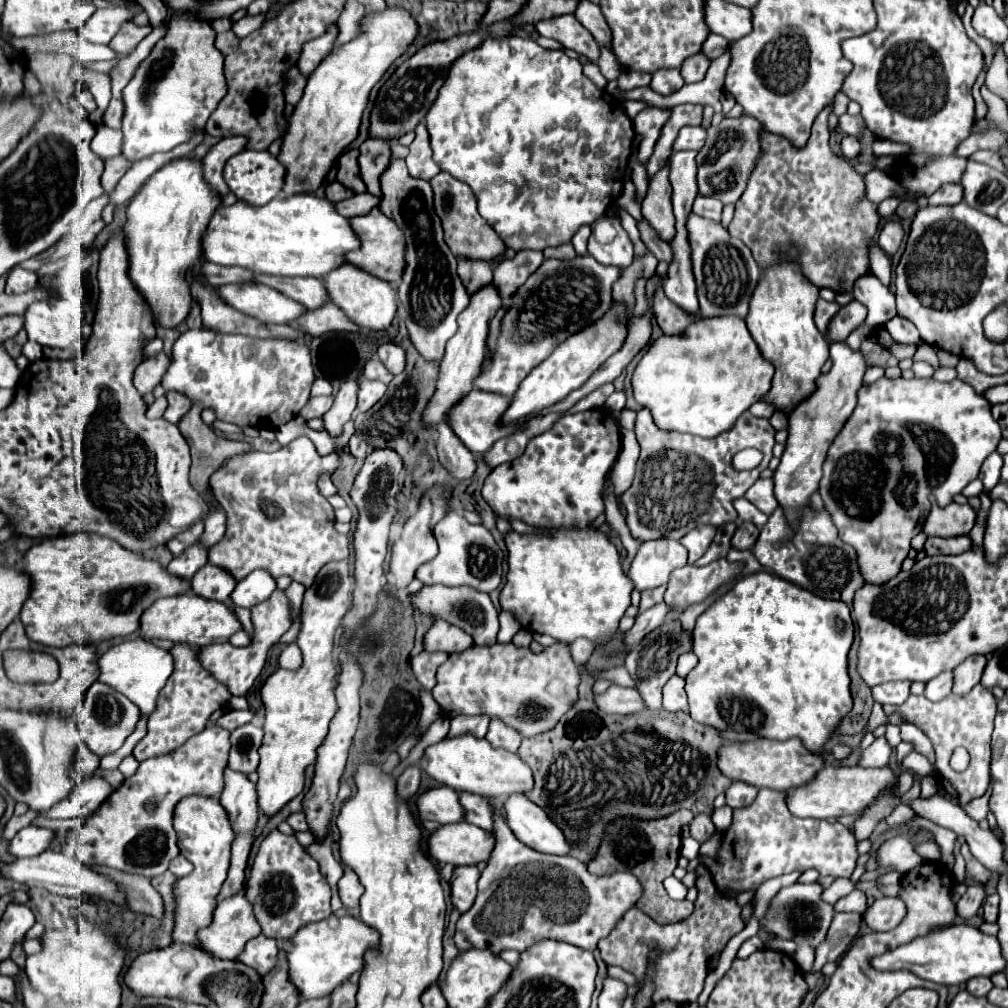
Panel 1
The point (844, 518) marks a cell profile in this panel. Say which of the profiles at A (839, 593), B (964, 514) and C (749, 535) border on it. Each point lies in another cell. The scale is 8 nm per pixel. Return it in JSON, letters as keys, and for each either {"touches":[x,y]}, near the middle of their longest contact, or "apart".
{"A":{"touches":[846,542]},"B":{"touches":[931,508]},"C":"apart"}

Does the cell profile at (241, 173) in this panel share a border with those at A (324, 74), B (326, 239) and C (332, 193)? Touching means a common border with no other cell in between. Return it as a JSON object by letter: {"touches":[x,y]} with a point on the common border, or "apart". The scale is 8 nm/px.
{"A":{"touches":[283,176]},"B":{"touches":[257,205]},"C":"apart"}

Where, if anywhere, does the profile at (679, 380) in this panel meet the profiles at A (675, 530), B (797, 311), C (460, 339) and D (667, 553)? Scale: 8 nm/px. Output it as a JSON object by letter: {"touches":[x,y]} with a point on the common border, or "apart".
{"A":{"touches":[688,433]},"B":{"touches":[762,356]},"C":"apart","D":"apart"}

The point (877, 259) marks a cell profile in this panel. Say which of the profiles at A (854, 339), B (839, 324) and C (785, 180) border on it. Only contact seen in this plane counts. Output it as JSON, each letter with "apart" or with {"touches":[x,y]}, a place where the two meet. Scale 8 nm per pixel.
{"A":{"touches":[879,280]},"B":"apart","C":{"touches":[868,253]}}

